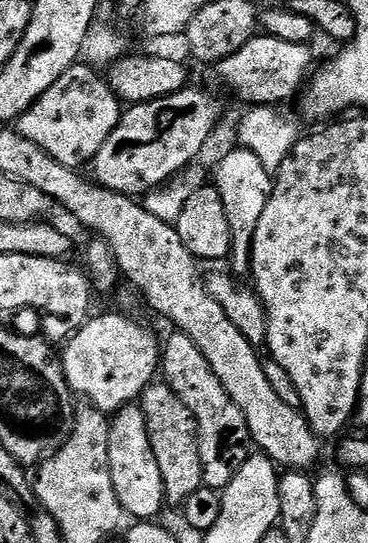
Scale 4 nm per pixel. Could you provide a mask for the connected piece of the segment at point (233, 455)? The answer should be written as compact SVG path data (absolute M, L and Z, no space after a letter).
M176 330L170 331L169 341L164 341L161 353L160 371L164 383L169 385L175 394L191 410L197 423L197 441L199 442L199 458L203 466L203 484L206 488L223 490L239 474L243 462L251 454L251 441L247 430L247 418L243 418L243 410L231 402L231 394L223 390L223 382L215 378L215 370L207 366L207 358L187 338L187 334Z

